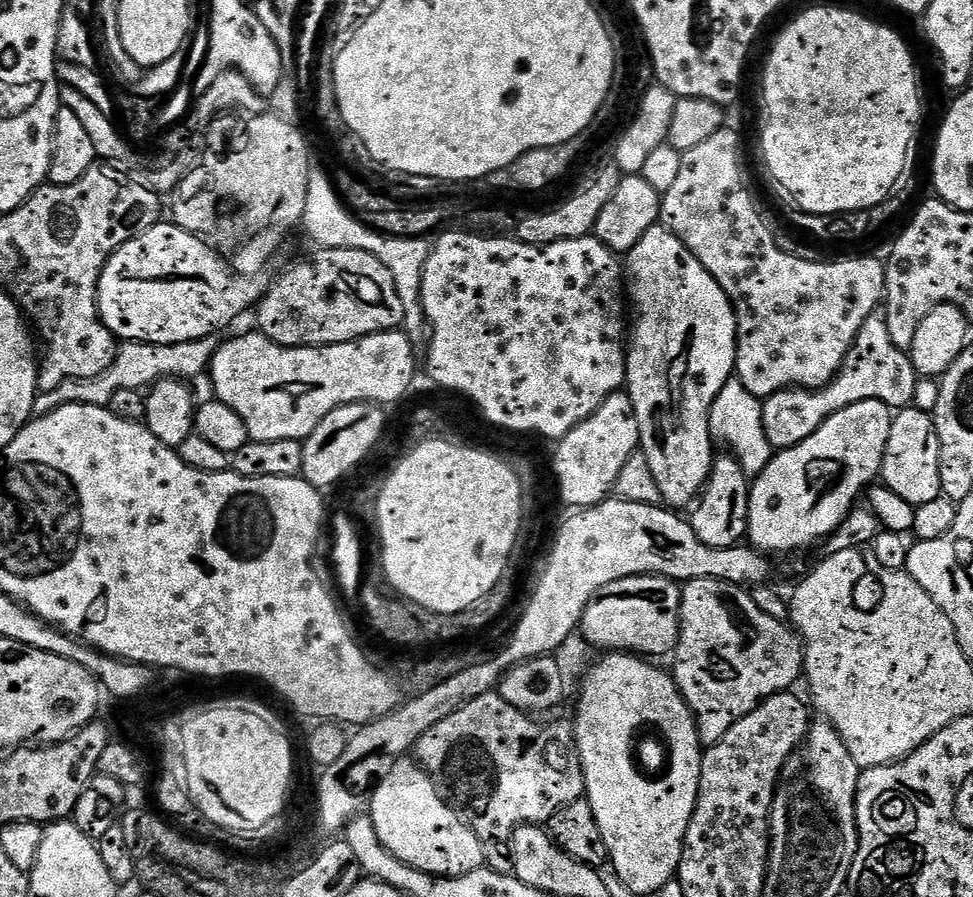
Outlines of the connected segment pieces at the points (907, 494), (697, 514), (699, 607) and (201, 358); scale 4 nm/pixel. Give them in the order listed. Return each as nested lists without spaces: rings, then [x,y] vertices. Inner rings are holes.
[[[909,406],[901,409],[893,417],[880,476],[883,485],[913,507],[925,505],[931,499],[942,494],[940,443],[938,442],[936,424],[929,413],[918,411],[914,406]]]
[[[717,455],[713,459],[712,473],[708,475],[704,491],[691,509],[690,523],[694,534],[698,534],[698,539],[706,542],[706,546],[735,548],[748,534],[752,486],[750,476],[743,472],[743,466],[736,461],[735,455],[724,455],[728,456]]]
[[[714,578],[687,581],[680,589],[680,640],[676,643],[670,675],[682,698],[696,719],[700,743],[716,744],[734,722],[746,718],[775,692],[787,692],[804,670],[804,645],[801,637],[785,621],[770,618],[766,610],[754,606],[754,598],[747,587]]]
[[[217,335],[196,339],[194,342],[174,344],[134,343],[123,341],[118,347],[114,362],[92,380],[67,380],[52,391],[37,393],[32,412],[35,417],[45,416],[54,409],[60,409],[66,404],[98,405],[107,407],[114,394],[120,389],[143,389],[159,379],[181,379],[192,381],[203,371],[209,369],[213,354],[219,348]]]

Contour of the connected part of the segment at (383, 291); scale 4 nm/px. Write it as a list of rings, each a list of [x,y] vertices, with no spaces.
[[[320,248],[313,254],[312,260],[304,260],[301,264],[293,266],[289,272],[284,272],[272,284],[272,289],[263,293],[259,301],[260,308],[260,325],[259,331],[266,337],[270,338],[276,344],[281,344],[283,348],[325,348],[328,344],[345,344],[351,340],[361,340],[363,336],[378,334],[379,332],[391,332],[399,329],[404,322],[404,311],[402,310],[402,298],[398,298],[398,290],[390,270],[382,266],[382,262],[374,254],[366,250],[357,248]]]

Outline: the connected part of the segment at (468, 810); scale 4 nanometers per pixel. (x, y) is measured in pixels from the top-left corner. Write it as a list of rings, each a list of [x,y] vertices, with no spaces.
[[[499,694],[479,696],[450,714],[450,718],[442,718],[438,726],[426,730],[415,746],[414,756],[420,767],[450,798],[452,807],[462,813],[485,846],[507,845],[516,828],[547,825],[558,809],[585,795],[584,771],[573,725],[539,724],[536,720],[539,719],[535,715],[510,706]]]

